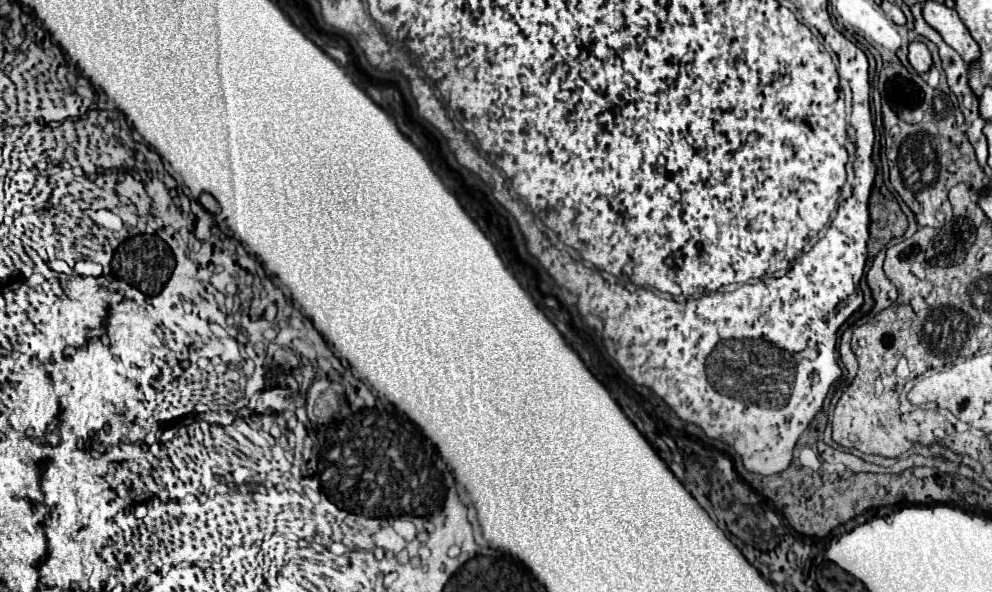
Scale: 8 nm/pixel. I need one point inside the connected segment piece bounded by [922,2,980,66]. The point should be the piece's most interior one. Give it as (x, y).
(945, 20)

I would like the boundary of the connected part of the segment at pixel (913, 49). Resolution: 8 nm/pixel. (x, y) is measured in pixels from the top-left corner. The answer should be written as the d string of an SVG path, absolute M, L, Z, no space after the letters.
M912 42L910 48L908 48L908 60L912 64L912 68L922 74L922 72L928 72L930 66L932 66L932 56L930 56L930 50L924 42Z

